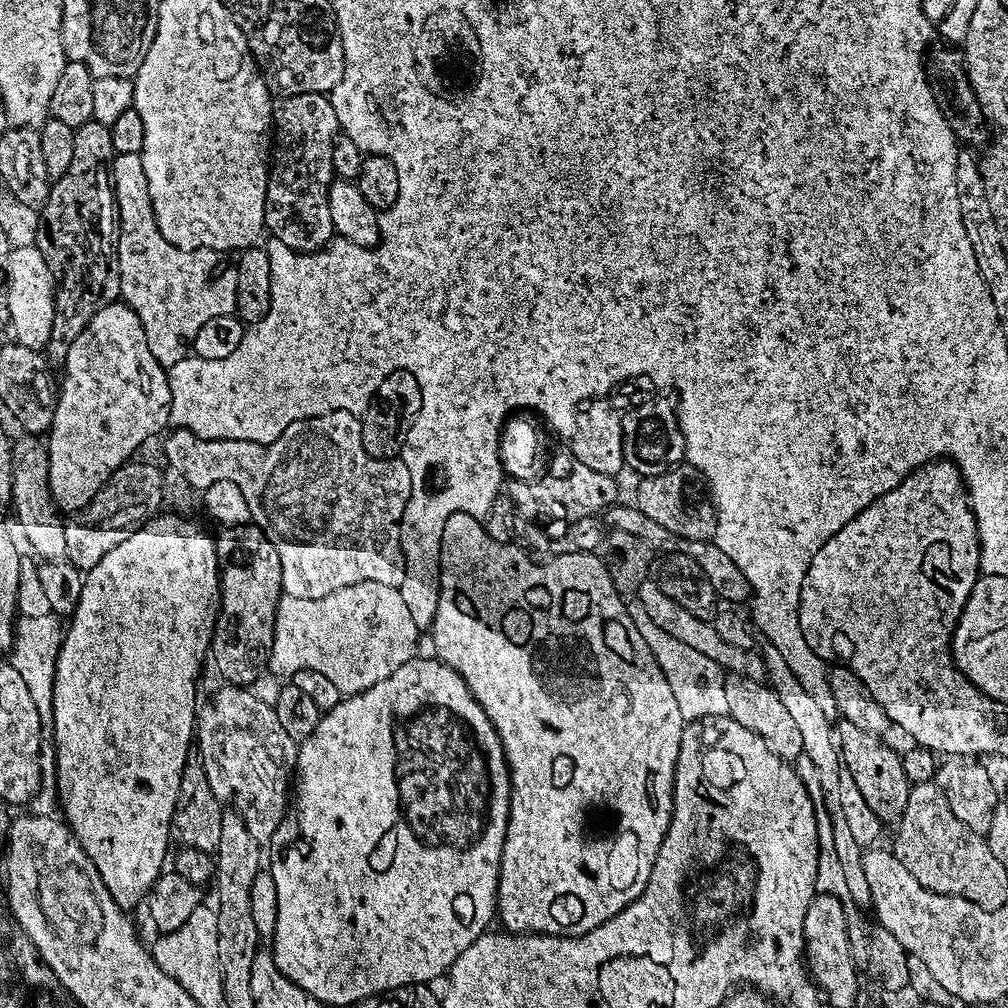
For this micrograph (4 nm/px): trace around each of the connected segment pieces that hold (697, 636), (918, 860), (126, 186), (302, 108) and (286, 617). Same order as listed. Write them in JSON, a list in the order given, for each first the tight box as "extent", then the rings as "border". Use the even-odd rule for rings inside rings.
[{"extent":[638,582,765,682],"border":[[[651,582],[643,584],[640,587],[638,598],[642,602],[646,614],[650,614],[650,622],[654,622],[654,626],[661,628],[670,638],[690,646],[690,650],[698,650],[698,654],[704,654],[706,658],[710,658],[710,662],[717,664],[721,670],[727,670],[737,677],[747,678],[752,682],[760,682],[765,679],[764,661],[759,651],[735,648],[722,642],[722,638],[718,638],[715,623],[694,618],[694,614],[682,610],[682,606],[678,606],[678,602],[670,602],[670,598],[666,598],[666,594],[662,594],[662,590],[658,590],[656,584]]]},{"extent":[891,783,1006,912],"border":[[[935,783],[920,784],[917,788],[915,785],[909,791],[906,810],[895,828],[896,841],[891,848],[894,859],[914,882],[918,882],[918,886],[934,894],[962,898],[983,912],[998,912],[1005,907],[1006,880],[994,856],[990,854],[987,839],[983,835],[966,831],[957,823],[944,805]]]},{"extent":[110,153,235,370],"border":[[[115,153],[110,160],[110,179],[118,225],[114,267],[120,280],[119,299],[136,315],[152,357],[167,370],[185,359],[186,349],[202,322],[235,313],[234,276],[229,261],[227,264],[227,259],[213,248],[176,248],[162,238],[148,200],[139,153]]]},{"extent":[264,92,340,250],"border":[[[323,92],[280,96],[272,106],[270,132],[274,137],[274,143],[270,148],[268,189],[266,190],[266,206],[264,207],[264,226],[267,235],[271,239],[297,250],[323,248],[334,236],[330,222],[328,186],[334,178],[334,173],[332,173],[332,143],[335,142],[336,136],[338,137],[340,132],[340,123],[334,114],[331,99]]]},{"extent":[266,582,418,697],"border":[[[358,582],[354,586],[334,590],[313,600],[281,595],[274,611],[274,623],[270,628],[266,668],[269,673],[275,674],[291,674],[302,670],[317,672],[345,697],[356,696],[370,690],[370,686],[382,682],[382,678],[390,678],[390,674],[394,674],[398,666],[413,659],[416,636],[418,629],[414,626],[406,606],[402,606],[399,591],[378,582]]]}]

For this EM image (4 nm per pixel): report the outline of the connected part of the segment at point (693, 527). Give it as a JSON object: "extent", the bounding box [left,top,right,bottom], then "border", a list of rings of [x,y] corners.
{"extent":[634,462,716,541],"border":[[[681,462],[666,470],[666,474],[646,476],[639,483],[634,504],[646,518],[658,522],[658,526],[670,530],[670,534],[678,534],[678,538],[711,541],[715,537],[716,507],[704,477],[693,464]]]}

